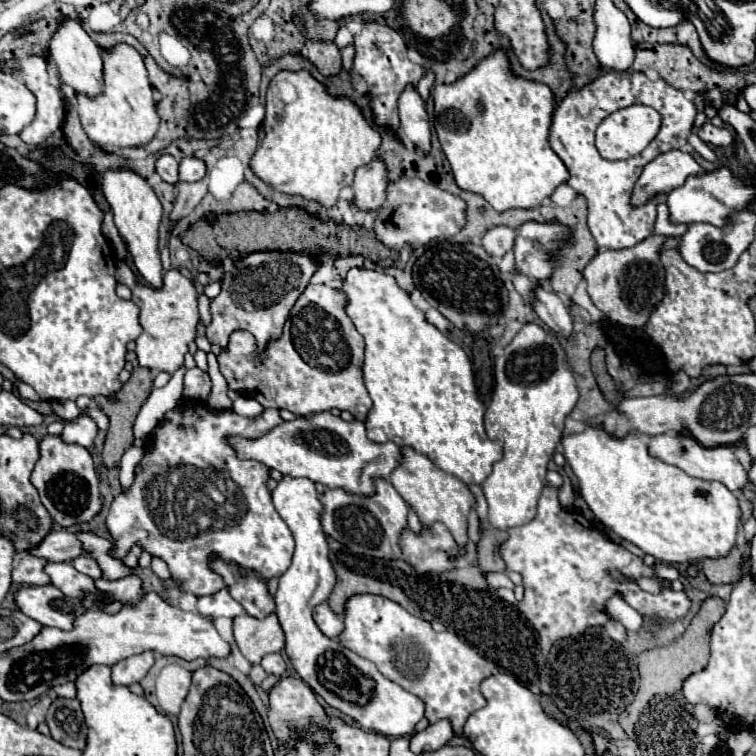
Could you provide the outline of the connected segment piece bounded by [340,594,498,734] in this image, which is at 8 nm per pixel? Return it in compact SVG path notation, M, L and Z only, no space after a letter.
M370 594L350 596L344 624L346 628L340 634L340 644L374 662L388 680L394 680L398 686L418 696L424 702L426 718L432 724L446 718L454 732L462 734L466 718L486 704L480 684L484 678L498 674L498 668L454 632L434 632L430 622L406 612L406 608L394 604L394 600Z

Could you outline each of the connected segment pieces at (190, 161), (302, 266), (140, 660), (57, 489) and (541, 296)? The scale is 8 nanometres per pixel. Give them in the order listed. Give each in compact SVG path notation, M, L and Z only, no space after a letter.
M182 158L180 160L180 168L178 168L178 176L182 182L198 182L202 180L206 174L206 166L202 160L198 158Z
M250 252L236 262L236 270L222 278L222 290L210 300L212 322L206 328L206 336L212 344L226 346L228 336L236 328L252 332L258 346L280 338L282 326L288 318L290 308L308 286L312 274L324 262L322 252Z
M142 652L138 656L128 656L112 666L112 680L114 684L130 686L134 682L140 682L146 672L154 664L154 652Z
M46 434L38 442L40 458L32 470L32 486L38 490L44 508L50 512L52 520L60 526L74 526L88 522L100 512L100 492L98 476L94 470L92 456L80 444L66 444L62 436Z
M534 284L532 304L534 304L536 314L542 318L546 326L550 326L554 332L564 334L566 338L572 334L570 312L564 306L564 300L554 290L544 288L542 284Z

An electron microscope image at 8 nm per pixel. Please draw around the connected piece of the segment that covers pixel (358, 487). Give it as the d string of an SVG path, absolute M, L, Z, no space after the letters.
M314 412L310 416L282 422L258 438L228 436L226 440L242 460L256 460L282 474L304 476L326 488L344 488L350 494L370 494L372 480L388 478L400 458L400 448L394 442L372 442L366 438L360 420L344 422L330 412Z

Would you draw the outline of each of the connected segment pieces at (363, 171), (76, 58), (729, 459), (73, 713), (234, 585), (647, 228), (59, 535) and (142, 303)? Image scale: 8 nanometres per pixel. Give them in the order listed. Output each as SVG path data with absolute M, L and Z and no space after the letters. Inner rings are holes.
M372 160L370 164L364 164L356 170L356 178L352 182L356 206L364 210L374 210L382 206L388 186L390 178L384 160Z
M64 16L58 24L58 30L50 38L50 54L54 56L60 72L60 80L70 84L76 92L96 96L102 90L102 58L100 46L84 32L84 28L70 16Z
M678 434L650 436L648 438L648 446L650 446L650 454L652 456L686 470L690 476L696 476L696 478L702 478L702 480L716 480L716 482L724 484L726 488L730 488L732 492L744 488L746 482L748 482L746 470L742 468L742 464L736 460L736 456L732 454L732 450L728 446L706 448L698 440L694 440L690 436L678 436Z
M56 698L48 710L46 724L52 732L52 738L58 740L60 744L66 744L68 748L82 750L86 748L86 722L84 714L80 710L80 702L66 700L66 698Z
M216 556L210 558L210 570L222 576L226 590L244 606L250 616L266 618L276 610L274 598L268 592L268 584L258 576L258 572L240 570L236 564L218 560Z
M602 68L590 84L584 84L582 88L570 88L570 92L558 104L550 128L550 146L570 172L566 184L574 188L580 196L584 196L588 202L588 228L598 248L620 250L634 246L654 234L656 202L654 198L650 198L642 206L630 204L634 184L642 174L642 168L650 160L674 148L680 150L688 148L686 138L690 134L694 118L696 118L696 106L682 90L666 84L664 80L650 80L644 72L634 72L634 70L614 72ZM632 104L644 104L654 108L662 116L662 126L656 138L640 154L628 160L616 160L616 162L604 160L602 156L598 156L598 150L594 146L594 132L608 114Z
M60 530L50 532L38 546L28 550L36 558L44 558L50 562L70 562L80 554L86 554L78 542L78 538L72 532Z
M126 262L118 264L116 280L132 290L132 302L140 306L140 324L144 328L142 334L136 338L136 354L140 366L146 366L150 370L164 370L170 374L176 372L184 364L188 344L196 336L196 324L198 324L196 288L176 268L164 272L162 288L154 288L146 282L140 282Z

